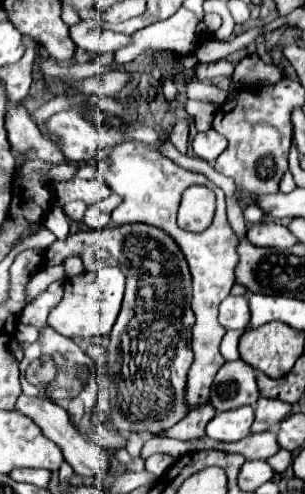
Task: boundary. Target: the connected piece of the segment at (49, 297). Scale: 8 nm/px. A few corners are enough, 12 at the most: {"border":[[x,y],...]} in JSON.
{"border":[[53,282],[21,312],[23,324],[47,324],[47,314],[63,296]]}

